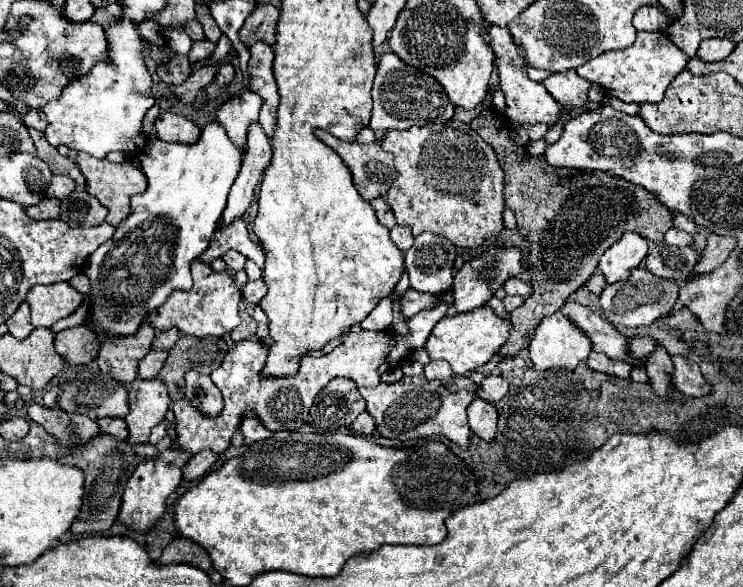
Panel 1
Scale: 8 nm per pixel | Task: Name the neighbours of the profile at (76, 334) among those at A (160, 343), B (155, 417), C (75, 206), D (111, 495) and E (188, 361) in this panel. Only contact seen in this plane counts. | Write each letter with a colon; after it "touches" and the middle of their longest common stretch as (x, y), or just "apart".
A: apart
B: apart
C: apart
D: apart
E: apart

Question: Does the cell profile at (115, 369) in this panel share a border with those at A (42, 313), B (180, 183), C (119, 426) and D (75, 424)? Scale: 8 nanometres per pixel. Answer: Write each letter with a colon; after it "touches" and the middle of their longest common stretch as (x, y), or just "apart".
A: apart
B: touches (124, 335)
C: apart
D: apart

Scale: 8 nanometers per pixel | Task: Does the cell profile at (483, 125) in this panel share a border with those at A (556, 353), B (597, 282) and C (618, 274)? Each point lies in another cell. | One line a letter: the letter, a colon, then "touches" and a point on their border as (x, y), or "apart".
A: touches (540, 322)
B: touches (590, 276)
C: touches (618, 239)

